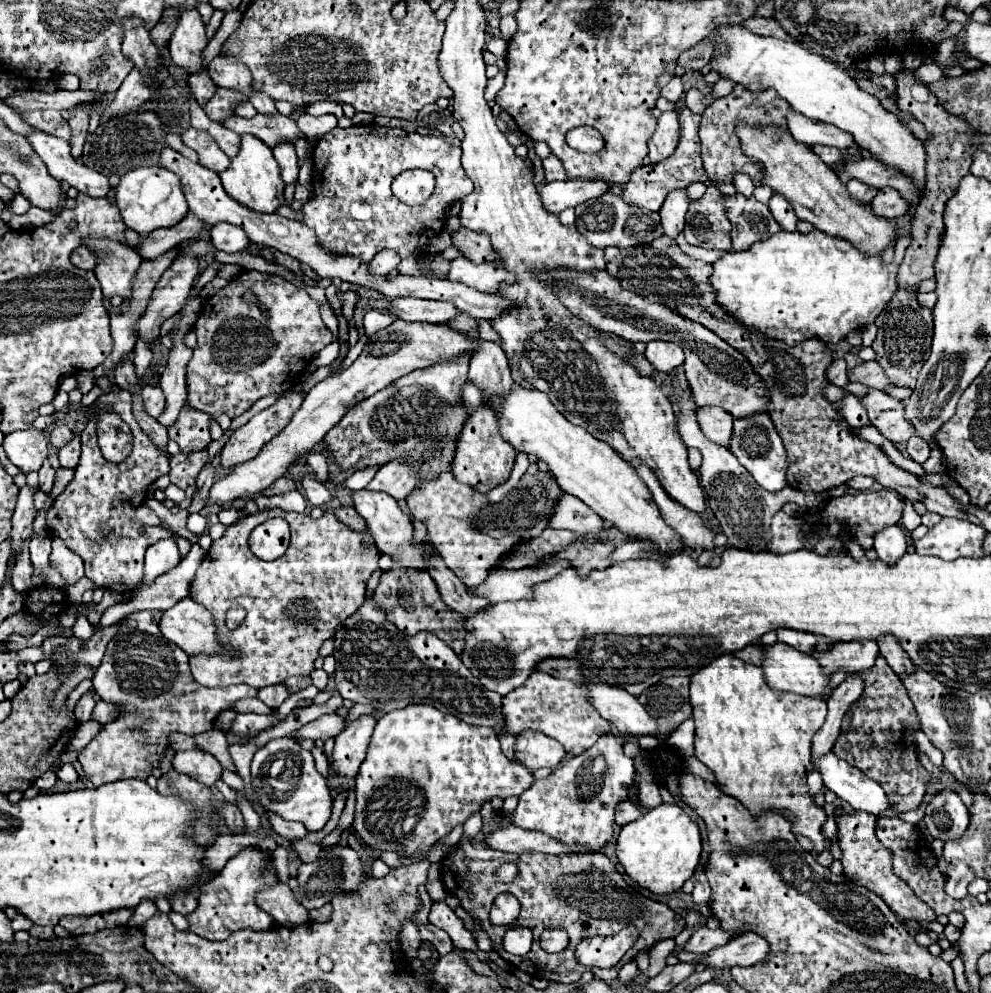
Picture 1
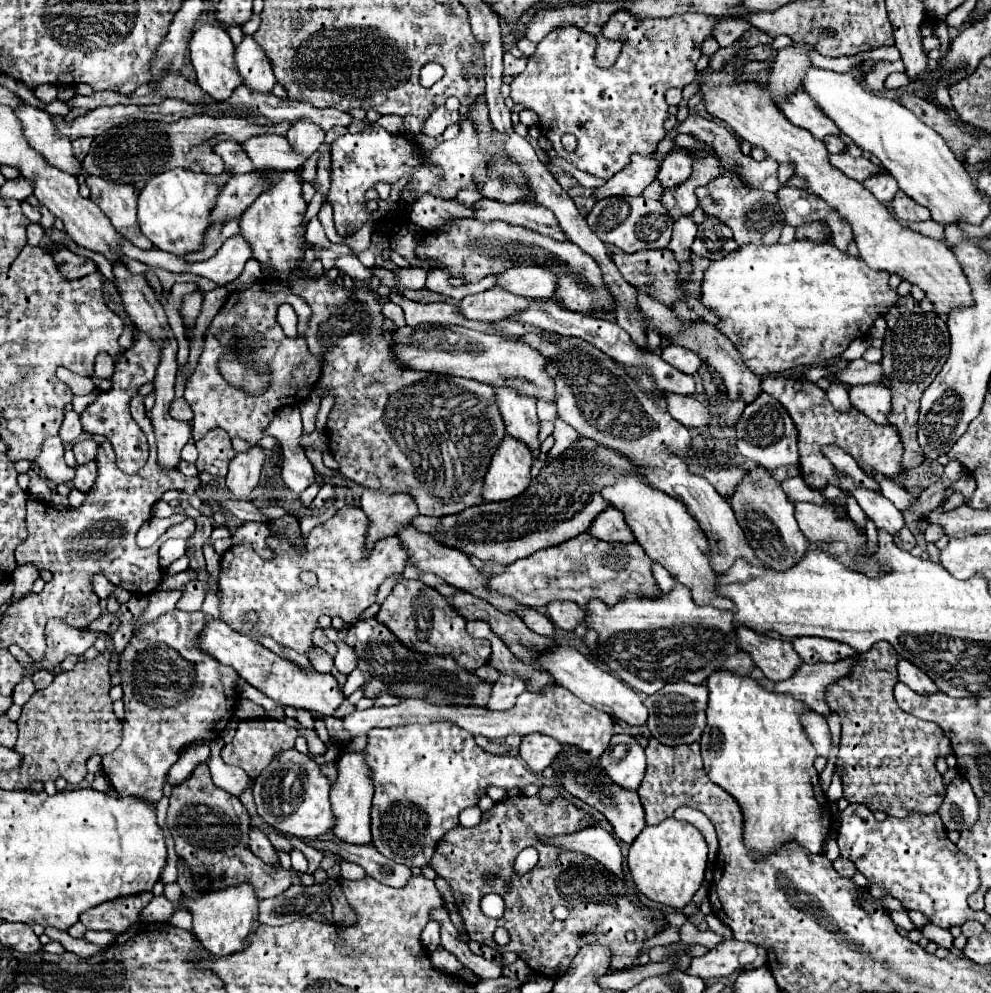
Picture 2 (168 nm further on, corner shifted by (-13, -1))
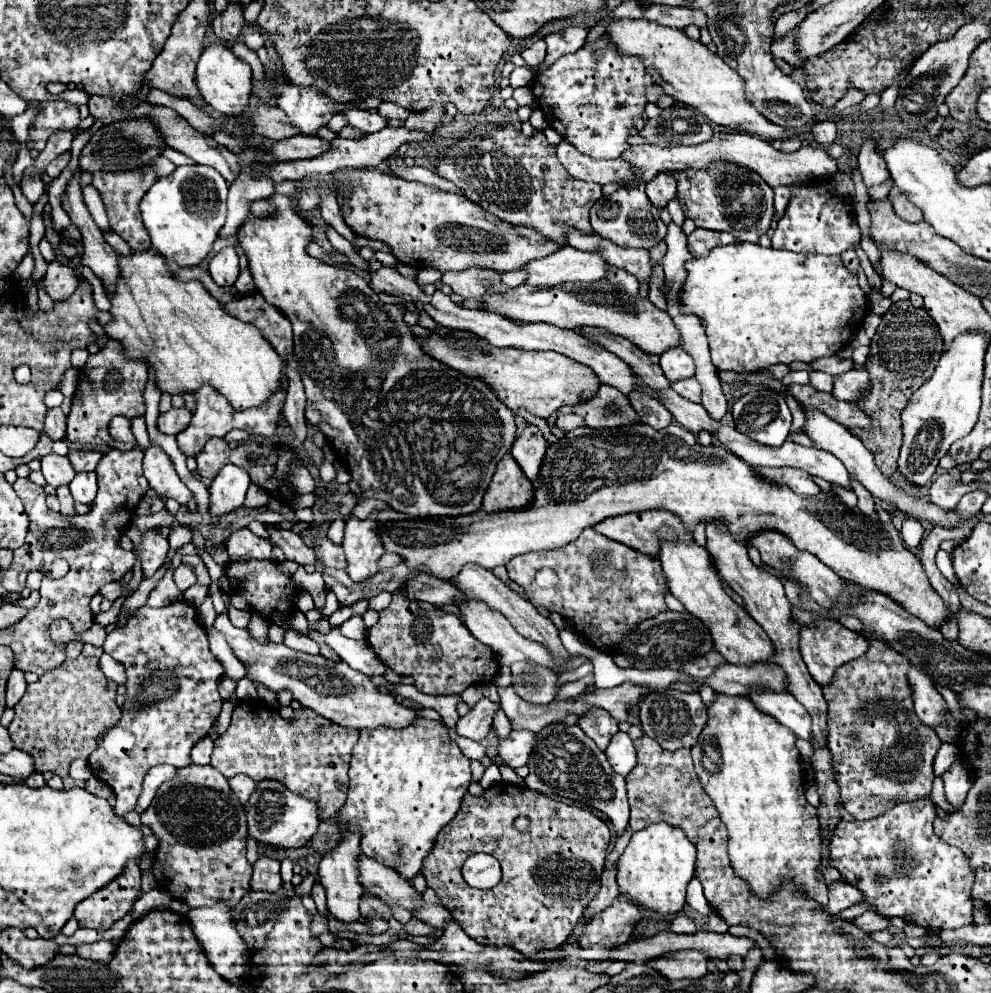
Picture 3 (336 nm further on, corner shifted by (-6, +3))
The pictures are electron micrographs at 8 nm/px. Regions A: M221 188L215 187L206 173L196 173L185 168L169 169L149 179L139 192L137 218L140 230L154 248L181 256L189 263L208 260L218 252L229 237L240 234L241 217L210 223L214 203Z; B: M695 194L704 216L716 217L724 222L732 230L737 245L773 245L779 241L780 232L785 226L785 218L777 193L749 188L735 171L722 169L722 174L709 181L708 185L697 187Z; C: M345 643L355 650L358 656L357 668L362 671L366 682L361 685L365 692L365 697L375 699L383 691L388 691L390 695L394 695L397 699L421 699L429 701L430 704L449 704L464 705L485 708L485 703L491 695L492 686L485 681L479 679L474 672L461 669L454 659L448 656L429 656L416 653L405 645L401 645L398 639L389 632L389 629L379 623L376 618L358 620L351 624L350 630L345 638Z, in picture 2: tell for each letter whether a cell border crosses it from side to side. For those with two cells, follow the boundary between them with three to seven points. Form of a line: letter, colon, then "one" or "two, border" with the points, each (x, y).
A: two, border (211, 223), (206, 231), (202, 246), (198, 250), (187, 252), (181, 256)
B: one
C: one

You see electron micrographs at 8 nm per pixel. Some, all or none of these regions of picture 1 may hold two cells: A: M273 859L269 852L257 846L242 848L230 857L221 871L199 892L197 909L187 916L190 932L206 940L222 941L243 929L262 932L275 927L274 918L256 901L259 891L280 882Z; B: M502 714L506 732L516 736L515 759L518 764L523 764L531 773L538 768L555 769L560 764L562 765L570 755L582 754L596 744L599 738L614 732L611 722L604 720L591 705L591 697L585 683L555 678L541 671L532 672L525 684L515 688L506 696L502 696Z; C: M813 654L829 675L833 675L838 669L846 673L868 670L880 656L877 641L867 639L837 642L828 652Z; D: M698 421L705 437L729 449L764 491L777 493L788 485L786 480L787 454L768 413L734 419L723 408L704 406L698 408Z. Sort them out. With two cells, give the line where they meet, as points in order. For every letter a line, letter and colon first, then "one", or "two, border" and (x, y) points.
A: one
B: two, border (516, 736), (524, 729), (542, 731), (556, 739), (569, 755)
C: one
D: two, border (734, 419), (731, 434), (728, 448)

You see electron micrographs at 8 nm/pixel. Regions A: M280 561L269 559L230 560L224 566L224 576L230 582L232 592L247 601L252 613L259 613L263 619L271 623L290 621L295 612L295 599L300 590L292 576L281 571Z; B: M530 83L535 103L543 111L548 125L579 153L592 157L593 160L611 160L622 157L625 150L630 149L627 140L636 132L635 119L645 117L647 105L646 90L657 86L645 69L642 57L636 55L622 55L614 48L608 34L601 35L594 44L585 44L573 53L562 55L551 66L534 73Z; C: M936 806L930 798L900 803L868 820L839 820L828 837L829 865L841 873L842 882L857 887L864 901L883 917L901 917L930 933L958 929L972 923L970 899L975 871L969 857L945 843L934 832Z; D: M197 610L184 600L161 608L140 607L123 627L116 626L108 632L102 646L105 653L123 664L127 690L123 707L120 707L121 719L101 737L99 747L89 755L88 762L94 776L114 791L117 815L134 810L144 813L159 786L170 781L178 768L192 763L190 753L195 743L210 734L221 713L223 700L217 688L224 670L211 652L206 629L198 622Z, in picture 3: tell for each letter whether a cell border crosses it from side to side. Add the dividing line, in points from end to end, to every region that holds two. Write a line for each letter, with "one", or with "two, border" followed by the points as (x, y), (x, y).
A: one
B: one
C: one
D: two, border (177, 768), (169, 763), (154, 765), (143, 777), (136, 809)

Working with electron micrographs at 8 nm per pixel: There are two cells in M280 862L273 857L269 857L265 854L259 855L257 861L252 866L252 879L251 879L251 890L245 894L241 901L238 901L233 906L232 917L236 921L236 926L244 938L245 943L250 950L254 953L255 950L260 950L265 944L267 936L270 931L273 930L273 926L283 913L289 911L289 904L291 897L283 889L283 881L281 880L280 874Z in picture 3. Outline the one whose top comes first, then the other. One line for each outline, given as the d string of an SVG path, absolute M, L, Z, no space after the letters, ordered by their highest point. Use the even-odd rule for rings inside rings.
M265 854L259 855L252 866L251 890L279 892L283 889L280 862Z
M284 889L279 892L252 890L233 906L232 917L250 952L262 949L276 920L283 915L281 911L289 911L290 901Z

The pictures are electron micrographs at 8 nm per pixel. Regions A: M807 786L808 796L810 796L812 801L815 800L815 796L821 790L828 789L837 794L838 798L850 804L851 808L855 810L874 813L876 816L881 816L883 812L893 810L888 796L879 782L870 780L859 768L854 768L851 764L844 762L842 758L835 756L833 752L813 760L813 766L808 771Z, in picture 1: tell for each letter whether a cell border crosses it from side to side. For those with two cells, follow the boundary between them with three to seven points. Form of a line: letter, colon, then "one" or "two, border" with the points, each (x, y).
A: two, border (813, 766), (822, 776), (822, 781), (826, 788)

